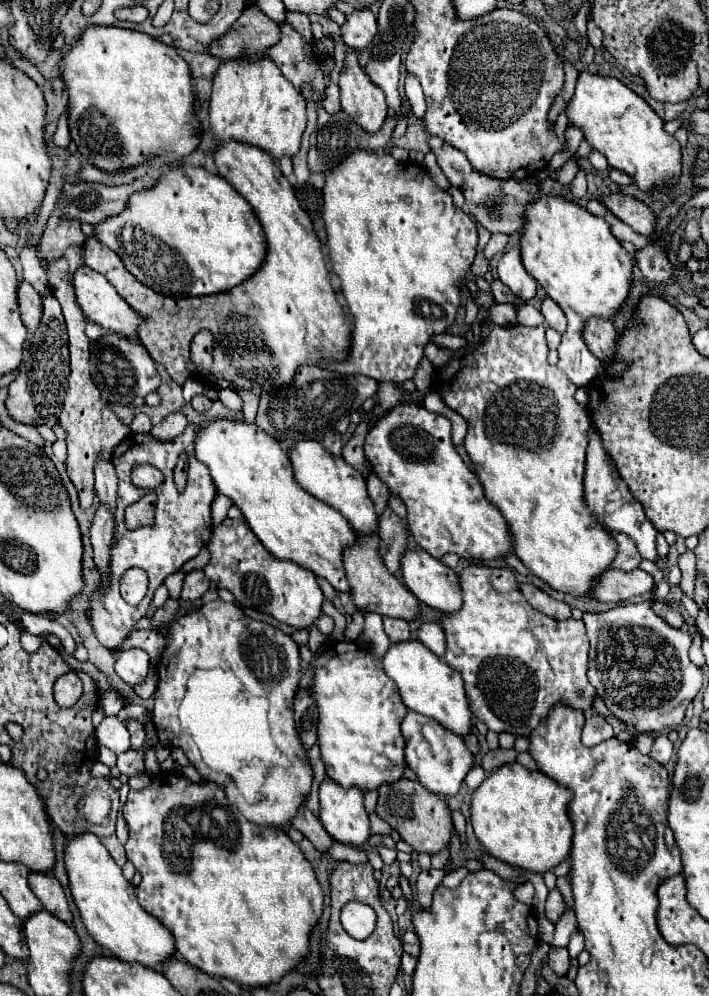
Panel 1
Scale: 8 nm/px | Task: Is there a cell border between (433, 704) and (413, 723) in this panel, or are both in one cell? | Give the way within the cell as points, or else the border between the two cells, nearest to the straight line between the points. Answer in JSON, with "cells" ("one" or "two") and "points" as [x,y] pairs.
{"cells":"two","points":[[408,710],[431,717],[431,719],[442,723],[449,731],[454,731],[463,736]]}

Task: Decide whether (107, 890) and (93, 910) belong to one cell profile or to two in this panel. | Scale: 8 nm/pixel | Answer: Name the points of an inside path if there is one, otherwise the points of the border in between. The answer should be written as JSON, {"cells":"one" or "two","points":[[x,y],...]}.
{"cells":"one","points":[[94,898]]}

